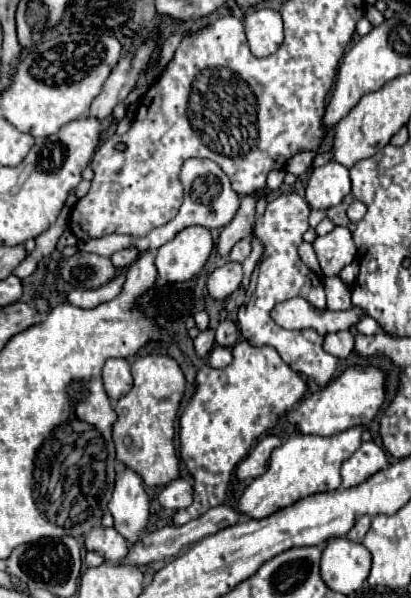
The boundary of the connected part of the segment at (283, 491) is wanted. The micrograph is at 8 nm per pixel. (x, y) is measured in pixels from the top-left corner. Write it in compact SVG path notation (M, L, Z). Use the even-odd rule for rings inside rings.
M363 425L351 427L343 433L329 435L329 437L305 435L299 431L291 433L289 439L271 453L267 471L261 477L253 479L253 483L241 495L239 499L241 513L253 519L263 519L313 493L335 491L341 485L341 475L339 475L341 463L349 459L355 449L359 449L361 433L363 433Z

